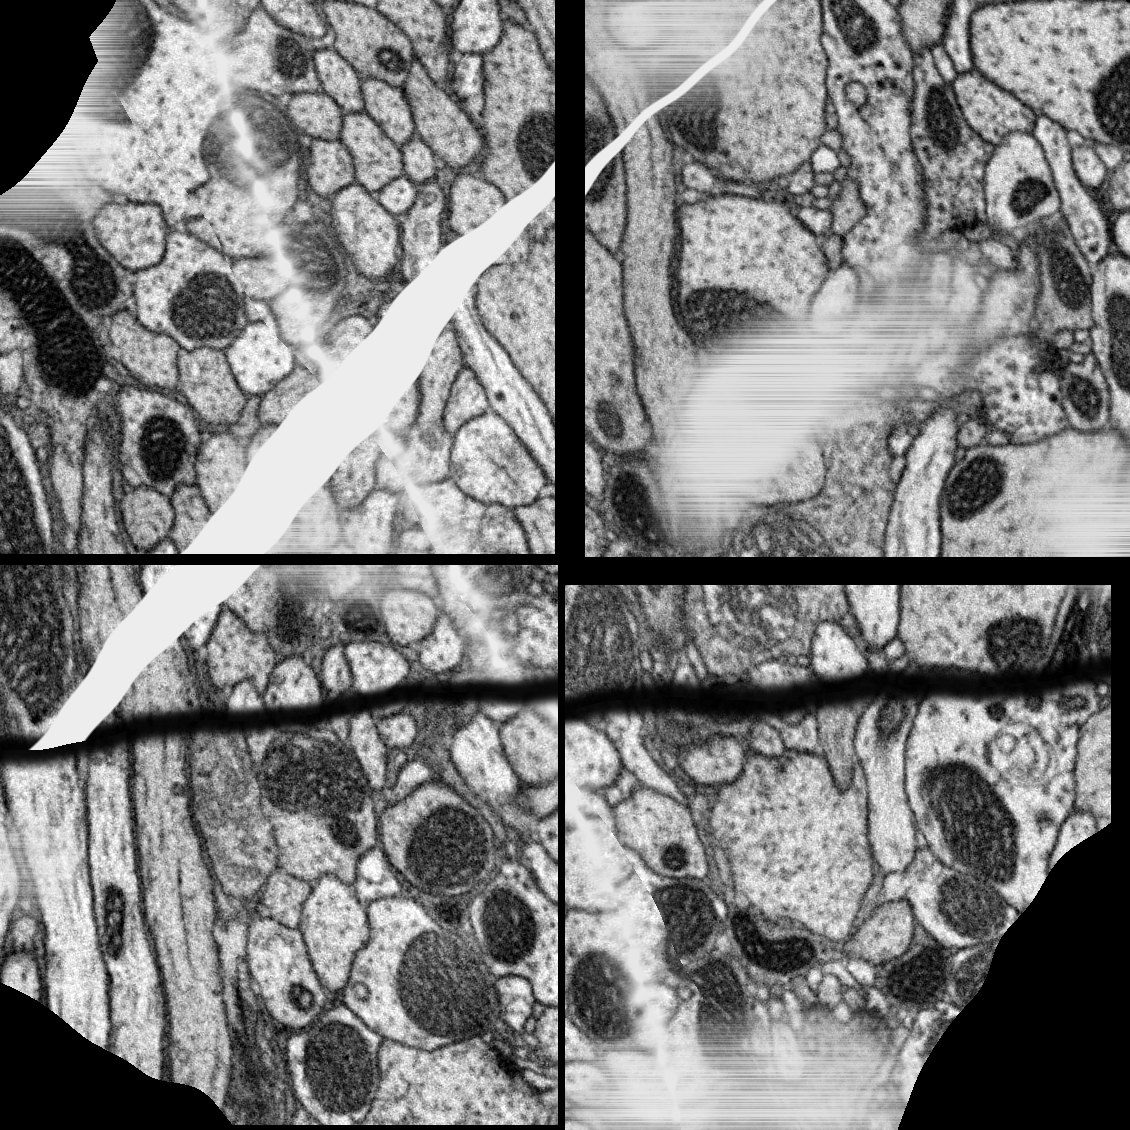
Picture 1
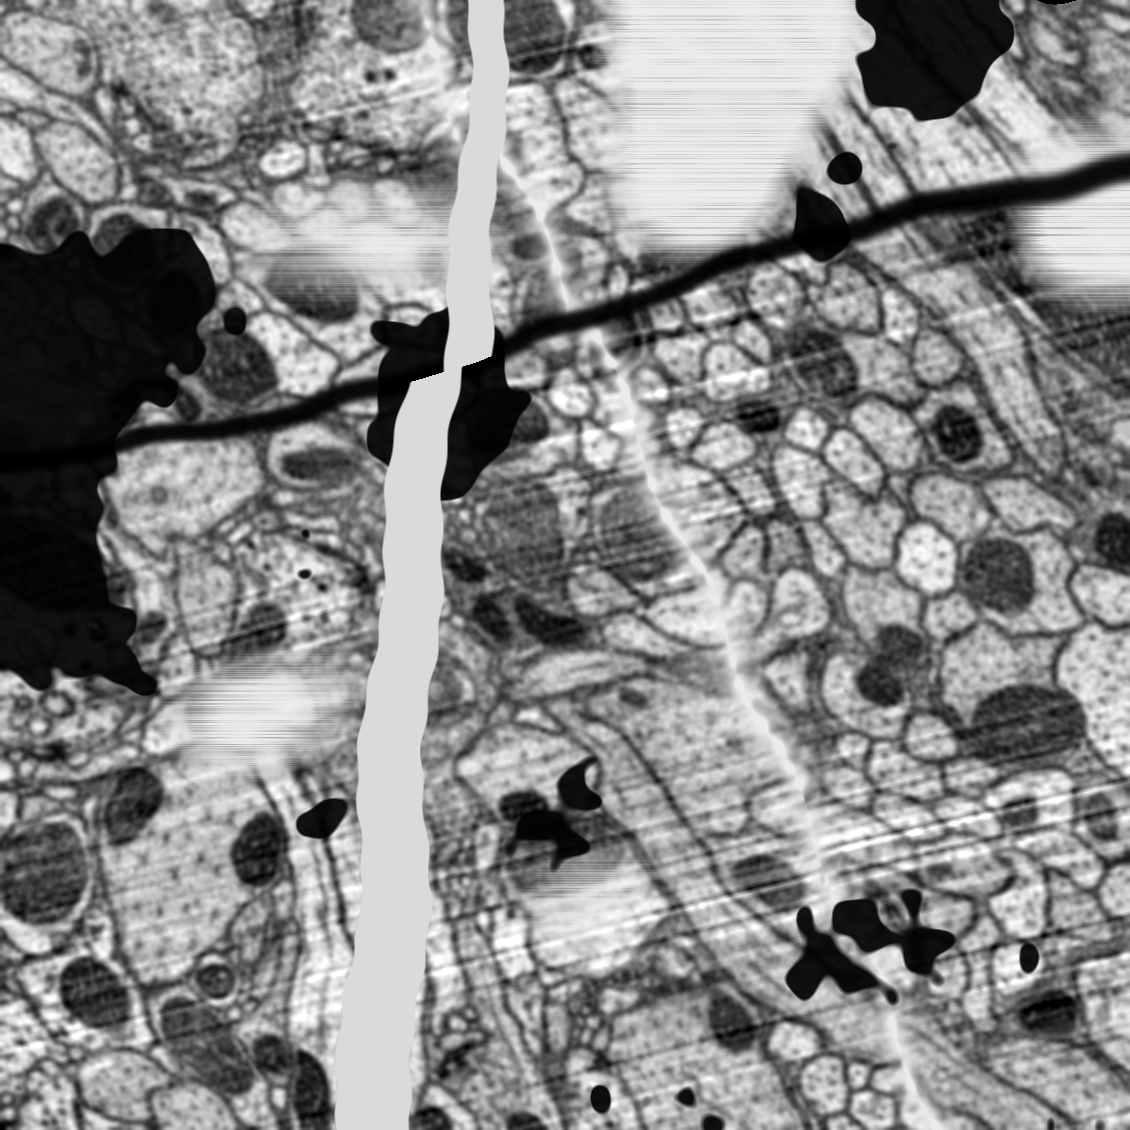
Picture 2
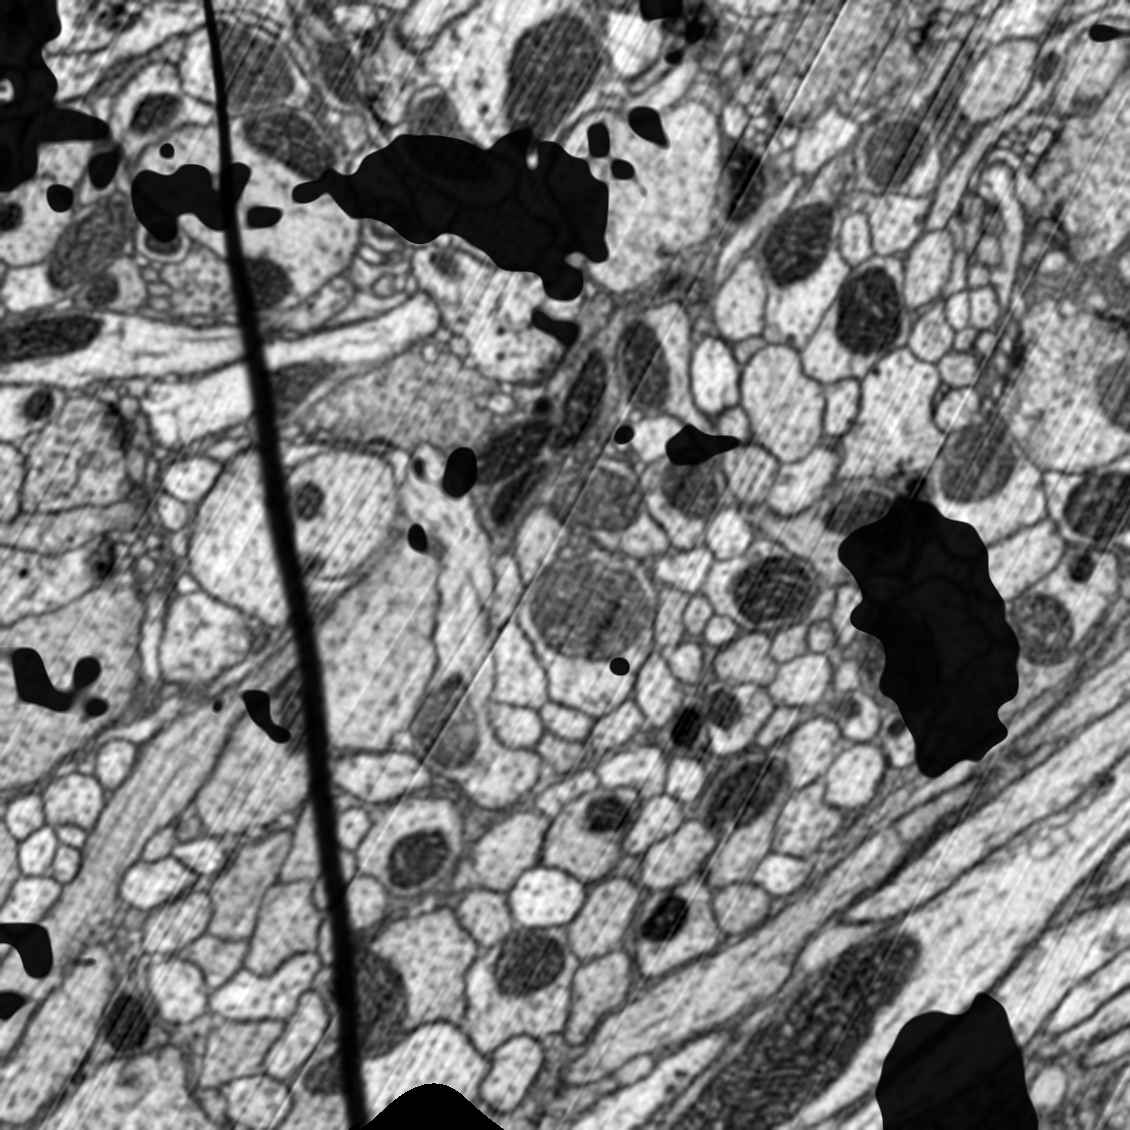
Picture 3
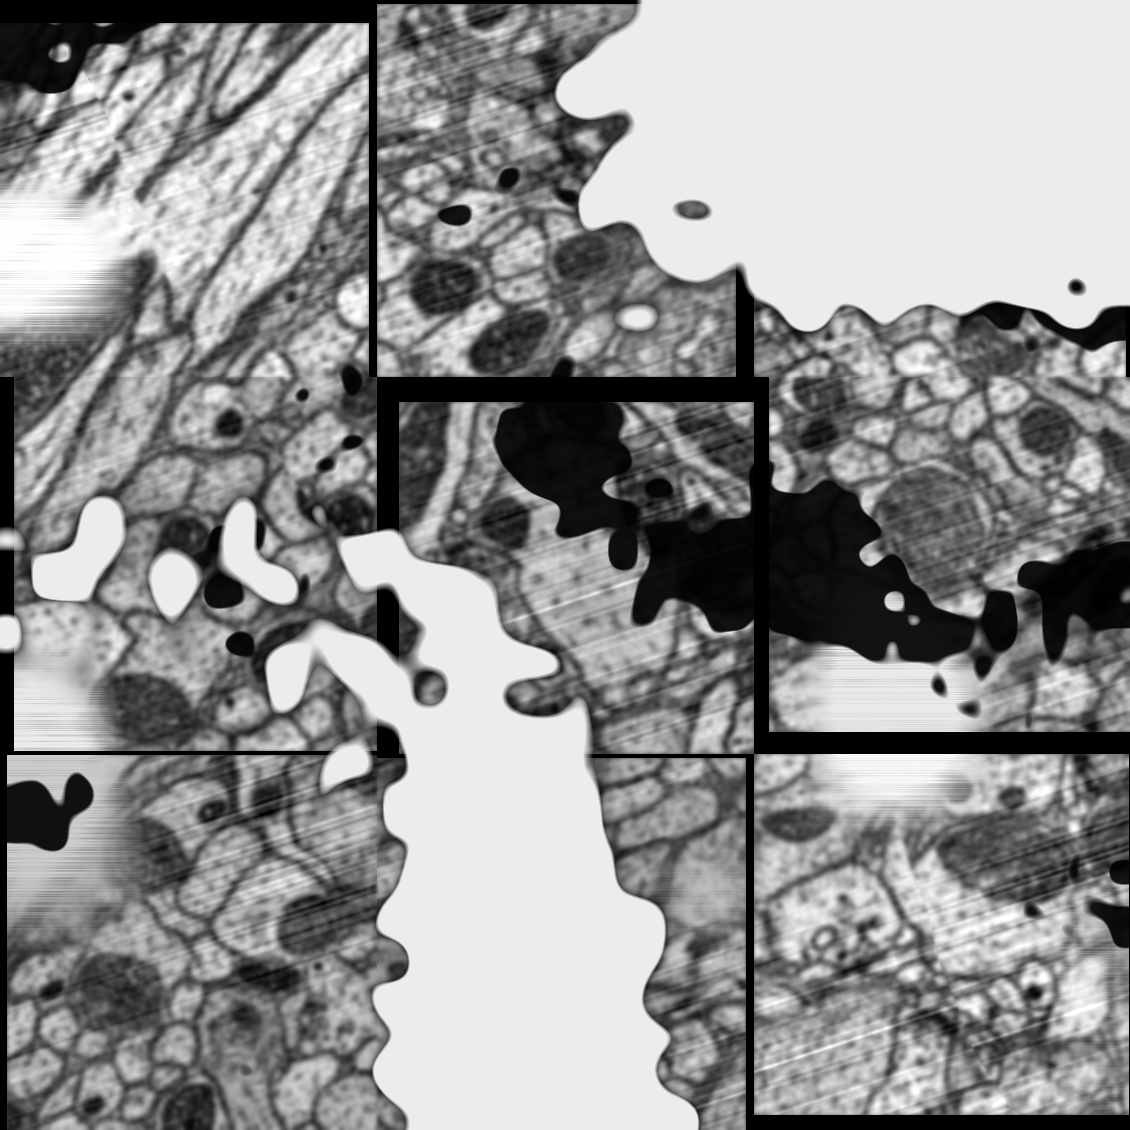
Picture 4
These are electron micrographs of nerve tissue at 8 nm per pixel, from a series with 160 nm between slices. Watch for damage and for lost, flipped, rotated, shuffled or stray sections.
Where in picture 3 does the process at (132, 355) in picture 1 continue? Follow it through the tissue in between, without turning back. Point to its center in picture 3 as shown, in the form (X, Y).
(602, 983)

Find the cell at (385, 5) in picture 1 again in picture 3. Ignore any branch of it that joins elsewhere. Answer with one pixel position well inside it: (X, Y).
(235, 894)

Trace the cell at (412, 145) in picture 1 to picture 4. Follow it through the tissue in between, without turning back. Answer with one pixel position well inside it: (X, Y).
(684, 765)

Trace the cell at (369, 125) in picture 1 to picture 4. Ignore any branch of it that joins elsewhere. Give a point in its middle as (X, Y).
(280, 745)

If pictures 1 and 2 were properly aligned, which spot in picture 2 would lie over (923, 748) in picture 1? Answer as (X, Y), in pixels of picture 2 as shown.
(113, 593)

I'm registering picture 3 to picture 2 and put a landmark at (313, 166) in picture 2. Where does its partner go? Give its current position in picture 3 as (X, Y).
(985, 324)

